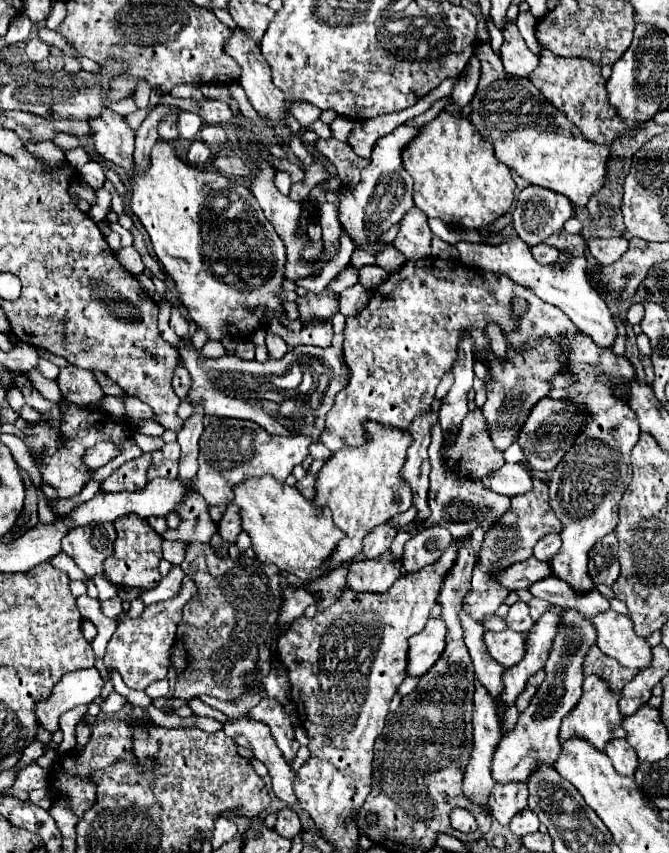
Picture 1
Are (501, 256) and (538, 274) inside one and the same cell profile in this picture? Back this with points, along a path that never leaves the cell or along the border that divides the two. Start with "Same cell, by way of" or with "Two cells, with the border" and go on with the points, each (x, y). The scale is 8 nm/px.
Same cell, by way of (530, 265)

